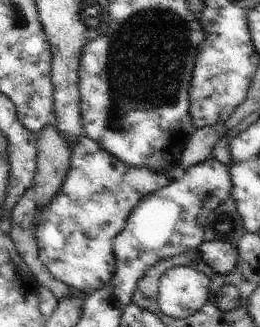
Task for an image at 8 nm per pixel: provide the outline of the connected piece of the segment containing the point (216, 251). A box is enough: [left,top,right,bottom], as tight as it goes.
[197,240,239,274]

